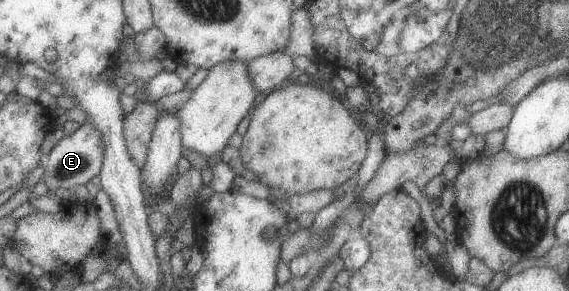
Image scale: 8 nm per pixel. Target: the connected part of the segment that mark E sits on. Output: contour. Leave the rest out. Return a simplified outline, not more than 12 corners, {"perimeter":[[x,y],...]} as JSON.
{"perimeter":[[85,123],[54,145],[41,179],[51,194],[99,175],[99,129]]}

